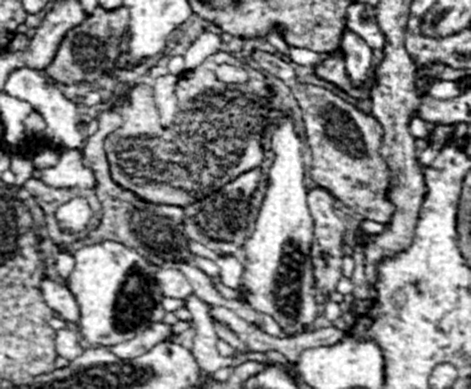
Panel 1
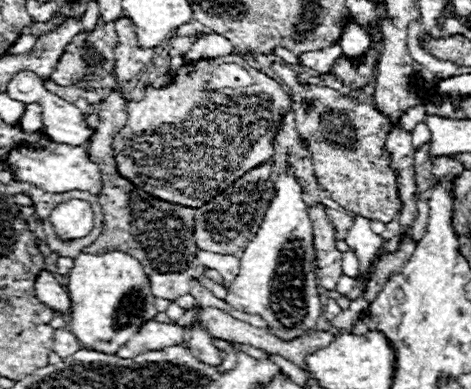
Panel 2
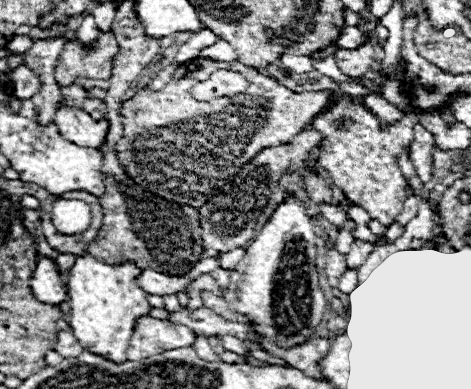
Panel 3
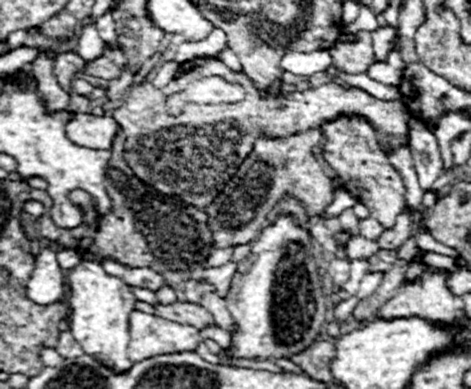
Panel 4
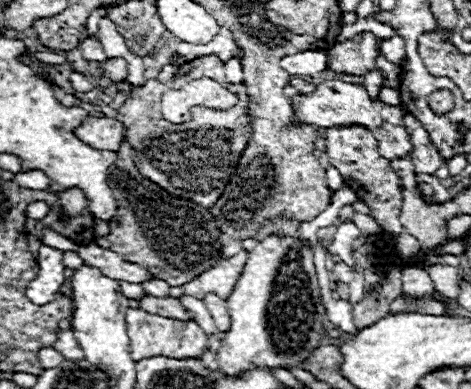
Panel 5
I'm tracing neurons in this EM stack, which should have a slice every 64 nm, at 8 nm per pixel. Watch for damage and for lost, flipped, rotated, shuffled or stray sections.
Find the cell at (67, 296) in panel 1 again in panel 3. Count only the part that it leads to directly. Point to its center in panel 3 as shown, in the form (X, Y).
(46, 284)

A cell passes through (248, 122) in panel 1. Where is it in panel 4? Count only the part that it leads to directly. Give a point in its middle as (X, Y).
(191, 157)

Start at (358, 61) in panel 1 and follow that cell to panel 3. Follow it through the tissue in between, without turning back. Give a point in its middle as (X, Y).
(352, 38)

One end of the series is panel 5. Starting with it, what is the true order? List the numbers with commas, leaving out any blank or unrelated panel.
5, 4, 3, 2, 1

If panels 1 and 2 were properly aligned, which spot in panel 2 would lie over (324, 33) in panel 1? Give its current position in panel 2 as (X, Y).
(326, 32)

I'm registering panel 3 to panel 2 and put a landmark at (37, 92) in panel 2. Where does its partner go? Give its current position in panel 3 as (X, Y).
(40, 91)

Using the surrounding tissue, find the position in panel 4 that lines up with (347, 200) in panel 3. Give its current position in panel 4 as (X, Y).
(347, 200)

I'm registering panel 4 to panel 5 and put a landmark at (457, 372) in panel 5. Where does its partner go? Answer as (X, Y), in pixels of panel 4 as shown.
(457, 372)

